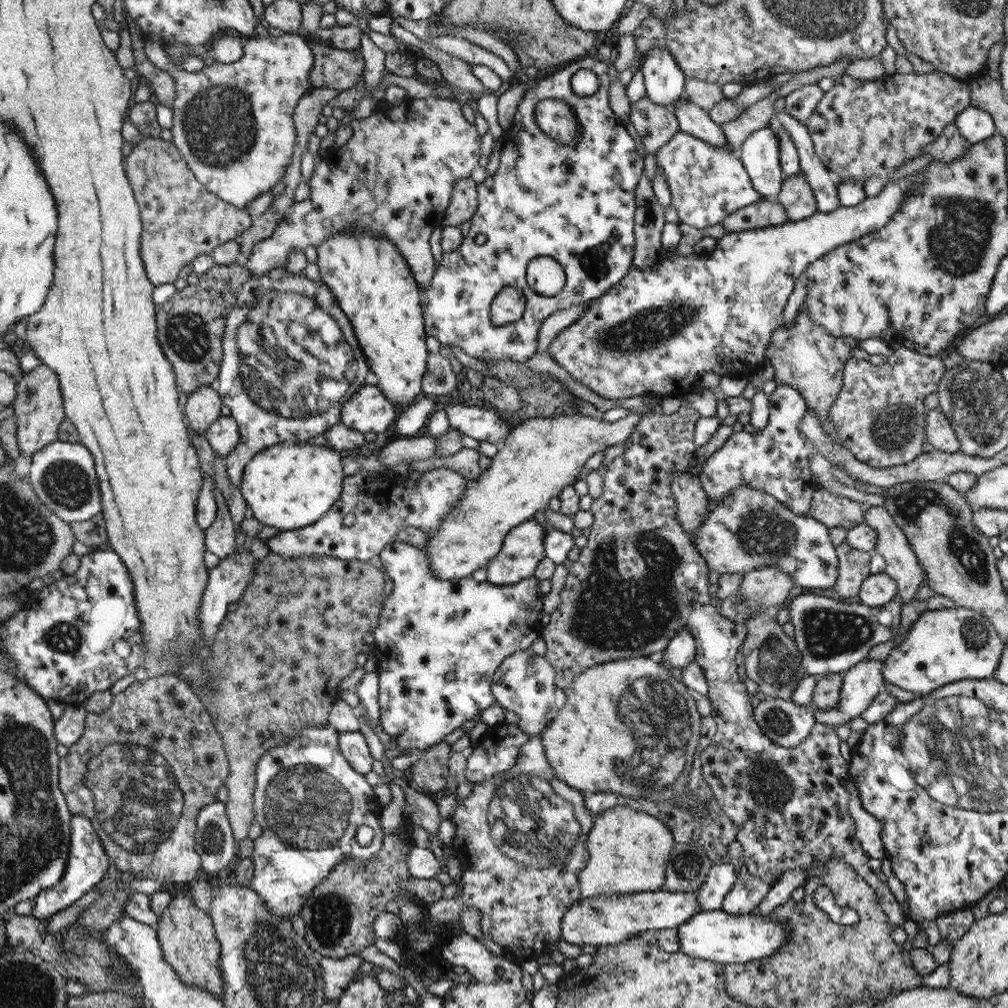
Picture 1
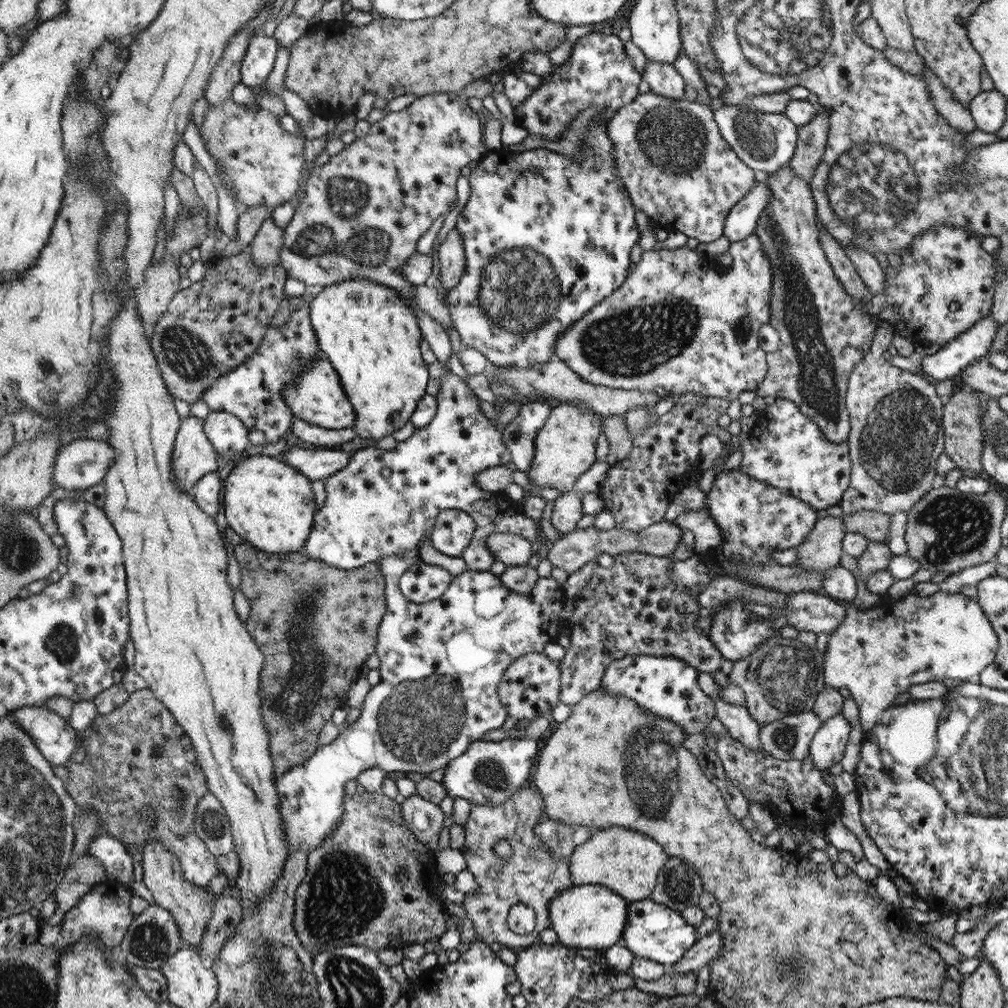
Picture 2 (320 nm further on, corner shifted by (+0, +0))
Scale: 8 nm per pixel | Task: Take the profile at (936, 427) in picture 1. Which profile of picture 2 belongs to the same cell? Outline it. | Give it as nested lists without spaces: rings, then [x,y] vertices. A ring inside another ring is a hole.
[[[958,386],[957,391],[948,398],[943,405],[943,437],[945,452],[958,467],[963,470],[974,470],[986,475],[983,470],[982,453],[984,448],[984,435],[980,426],[980,417],[984,415],[983,401],[978,396],[978,391]]]

